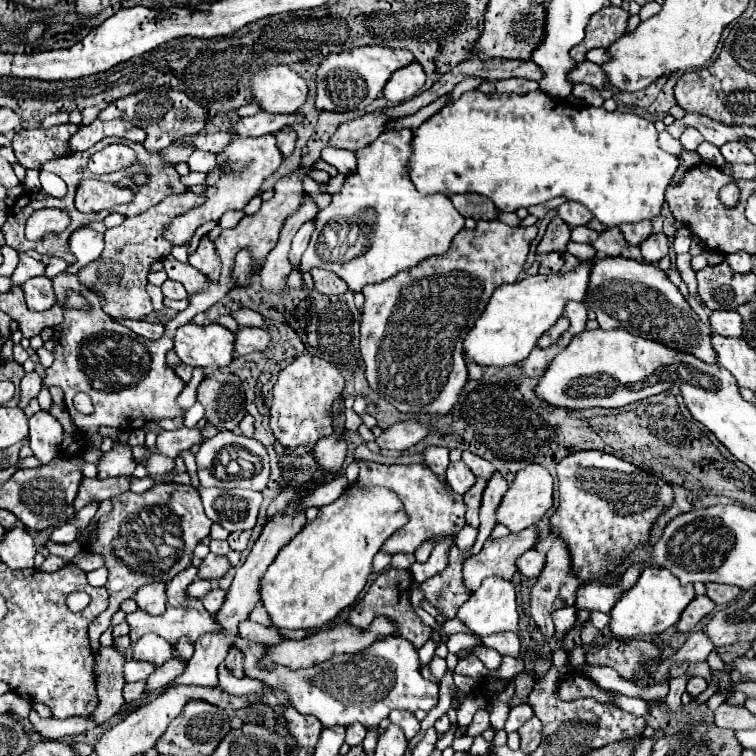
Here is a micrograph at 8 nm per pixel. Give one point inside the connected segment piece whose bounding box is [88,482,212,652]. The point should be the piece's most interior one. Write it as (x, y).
(149, 537)

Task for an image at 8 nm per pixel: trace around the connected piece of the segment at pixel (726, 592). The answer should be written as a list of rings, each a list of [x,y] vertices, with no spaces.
[[[706,584],[706,594],[716,602],[716,604],[728,604],[740,596],[740,588],[728,586],[728,584]]]

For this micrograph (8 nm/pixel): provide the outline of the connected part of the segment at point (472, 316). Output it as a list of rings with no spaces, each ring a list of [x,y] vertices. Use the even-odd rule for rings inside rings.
[[[478,220],[474,230],[462,228],[454,236],[446,254],[430,256],[384,282],[364,286],[362,294],[366,304],[360,324],[360,354],[366,364],[366,380],[370,388],[394,404],[394,408],[402,414],[450,414],[468,380],[462,340],[474,326],[476,318],[482,314],[484,304],[488,304],[492,290],[504,282],[518,282],[518,276],[524,270],[530,242],[536,238],[536,234],[536,226],[524,228],[508,226],[500,220]]]

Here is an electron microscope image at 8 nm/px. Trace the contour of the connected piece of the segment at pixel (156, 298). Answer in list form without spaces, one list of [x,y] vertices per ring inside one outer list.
[[[148,284],[148,294],[150,294],[150,300],[152,300],[154,312],[160,312],[160,310],[164,310],[164,308],[166,308],[166,306],[164,306],[162,292],[160,292],[160,288],[158,288],[158,286],[152,286],[152,284]]]

